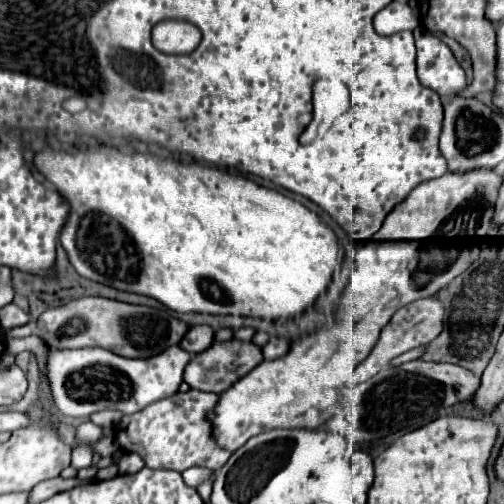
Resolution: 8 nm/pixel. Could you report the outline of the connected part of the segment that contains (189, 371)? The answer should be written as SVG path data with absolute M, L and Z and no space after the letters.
M234 338L228 340L228 342L214 342L208 350L196 354L190 360L190 364L184 370L184 382L188 382L196 390L220 394L220 392L228 390L234 382L238 382L238 378L242 378L250 370L254 370L262 360L264 358L262 358L260 348L254 346L252 342L240 342L240 340L234 340Z

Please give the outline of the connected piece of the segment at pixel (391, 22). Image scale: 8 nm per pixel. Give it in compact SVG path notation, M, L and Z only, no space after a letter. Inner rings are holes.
M393 1L386 6L384 10L380 10L380 12L374 16L374 28L376 28L376 32L382 34L382 36L390 36L390 34L394 34L394 32L396 32L396 26L398 26L400 30L414 30L418 24L420 24L418 14L414 13L408 4L397 1Z

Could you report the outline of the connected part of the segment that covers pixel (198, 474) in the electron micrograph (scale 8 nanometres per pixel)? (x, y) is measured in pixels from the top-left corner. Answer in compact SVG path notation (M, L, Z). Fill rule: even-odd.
M188 468L182 472L182 476L184 476L184 482L190 484L190 488L198 488L206 480L214 480L216 472L210 468Z

